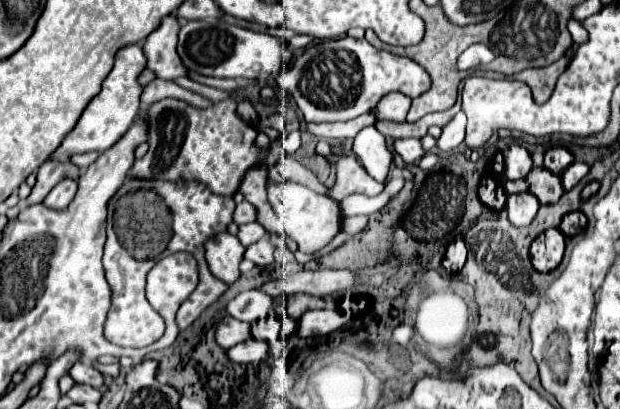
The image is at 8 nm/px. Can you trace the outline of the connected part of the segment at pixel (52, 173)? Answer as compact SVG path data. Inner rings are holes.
M47 160L39 172L37 172L37 184L31 192L31 196L27 198L27 204L39 204L45 200L47 192L59 184L61 180L65 178L71 178L71 180L77 180L79 178L79 168L71 162L55 162L55 160Z

